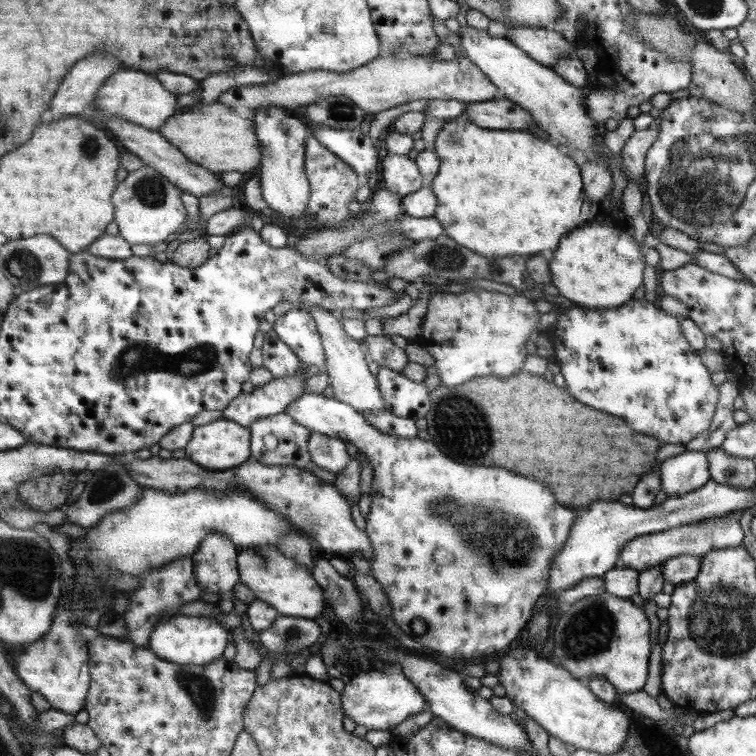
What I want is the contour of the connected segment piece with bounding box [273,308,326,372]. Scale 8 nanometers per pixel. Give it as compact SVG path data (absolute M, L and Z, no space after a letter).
M306 308L289 310L277 317L273 329L302 364L314 364L322 372L326 371L325 346L317 329L317 322L310 311L306 311Z

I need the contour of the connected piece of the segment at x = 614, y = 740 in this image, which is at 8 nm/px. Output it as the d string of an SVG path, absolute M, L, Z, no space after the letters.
M526 648L508 652L500 657L499 662L501 670L496 676L506 689L506 697L528 717L536 720L538 725L542 725L549 735L592 754L610 755L622 750L626 744L630 718L620 710L610 708L610 704L604 704L602 699L590 692L590 688L572 678L564 667L550 664Z

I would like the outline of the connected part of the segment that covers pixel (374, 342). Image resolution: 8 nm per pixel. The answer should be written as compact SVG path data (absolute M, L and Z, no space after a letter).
M366 334L364 342L369 350L372 360L380 367L390 367L390 370L403 372L408 364L408 356L404 349L394 345L388 336L370 336Z

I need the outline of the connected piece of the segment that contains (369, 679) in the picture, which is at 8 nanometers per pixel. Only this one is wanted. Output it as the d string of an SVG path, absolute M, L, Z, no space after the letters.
M378 671L360 673L352 677L351 682L342 690L342 695L346 717L350 717L356 725L365 726L367 730L393 730L409 716L422 712L423 707L427 705L424 695L403 672L394 672L394 674L384 674Z

